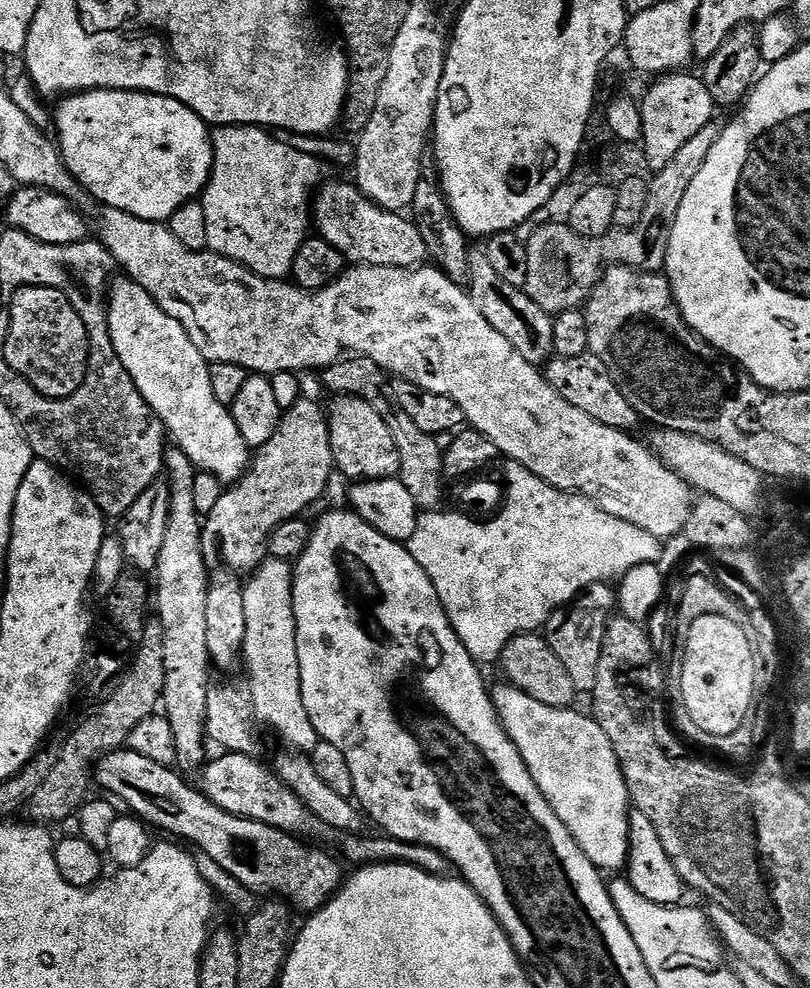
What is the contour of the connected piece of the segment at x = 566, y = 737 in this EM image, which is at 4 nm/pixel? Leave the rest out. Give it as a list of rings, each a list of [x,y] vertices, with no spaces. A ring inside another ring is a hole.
[[[501,682],[497,688],[495,685],[491,693],[502,726],[508,737],[518,746],[518,752],[522,754],[538,790],[542,790],[546,802],[550,802],[554,814],[562,818],[586,858],[590,858],[593,866],[602,872],[618,869],[621,871],[627,865],[630,850],[630,799],[618,754],[614,752],[614,746],[610,738],[606,738],[600,723],[591,715],[583,716],[572,708],[545,706],[538,702],[538,698],[530,698],[530,694],[520,688],[513,688],[507,682]]]

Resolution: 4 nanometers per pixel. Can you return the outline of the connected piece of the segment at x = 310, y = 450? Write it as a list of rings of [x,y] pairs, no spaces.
[[[297,399],[293,403],[297,404],[283,413],[274,438],[255,449],[243,478],[223,492],[218,502],[214,502],[214,510],[207,512],[202,524],[202,550],[209,565],[216,566],[223,561],[233,570],[255,573],[269,559],[268,543],[276,528],[306,513],[327,490],[336,468],[330,416],[325,405],[323,408],[316,400],[304,399]]]

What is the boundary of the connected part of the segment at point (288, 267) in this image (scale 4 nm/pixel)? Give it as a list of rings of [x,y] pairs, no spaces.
[[[255,126],[217,127],[216,161],[202,203],[210,222],[211,251],[245,264],[268,280],[284,280],[291,277],[296,255],[309,235],[310,201],[325,179],[325,165],[272,136],[271,131]]]

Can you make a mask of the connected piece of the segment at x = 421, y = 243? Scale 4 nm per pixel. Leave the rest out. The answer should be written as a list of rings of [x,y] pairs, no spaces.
[[[355,183],[327,184],[323,185],[322,191],[314,200],[314,228],[315,231],[316,228],[320,231],[317,232],[319,239],[334,246],[356,264],[418,268],[429,259],[426,238],[407,215],[391,212],[376,204]]]

